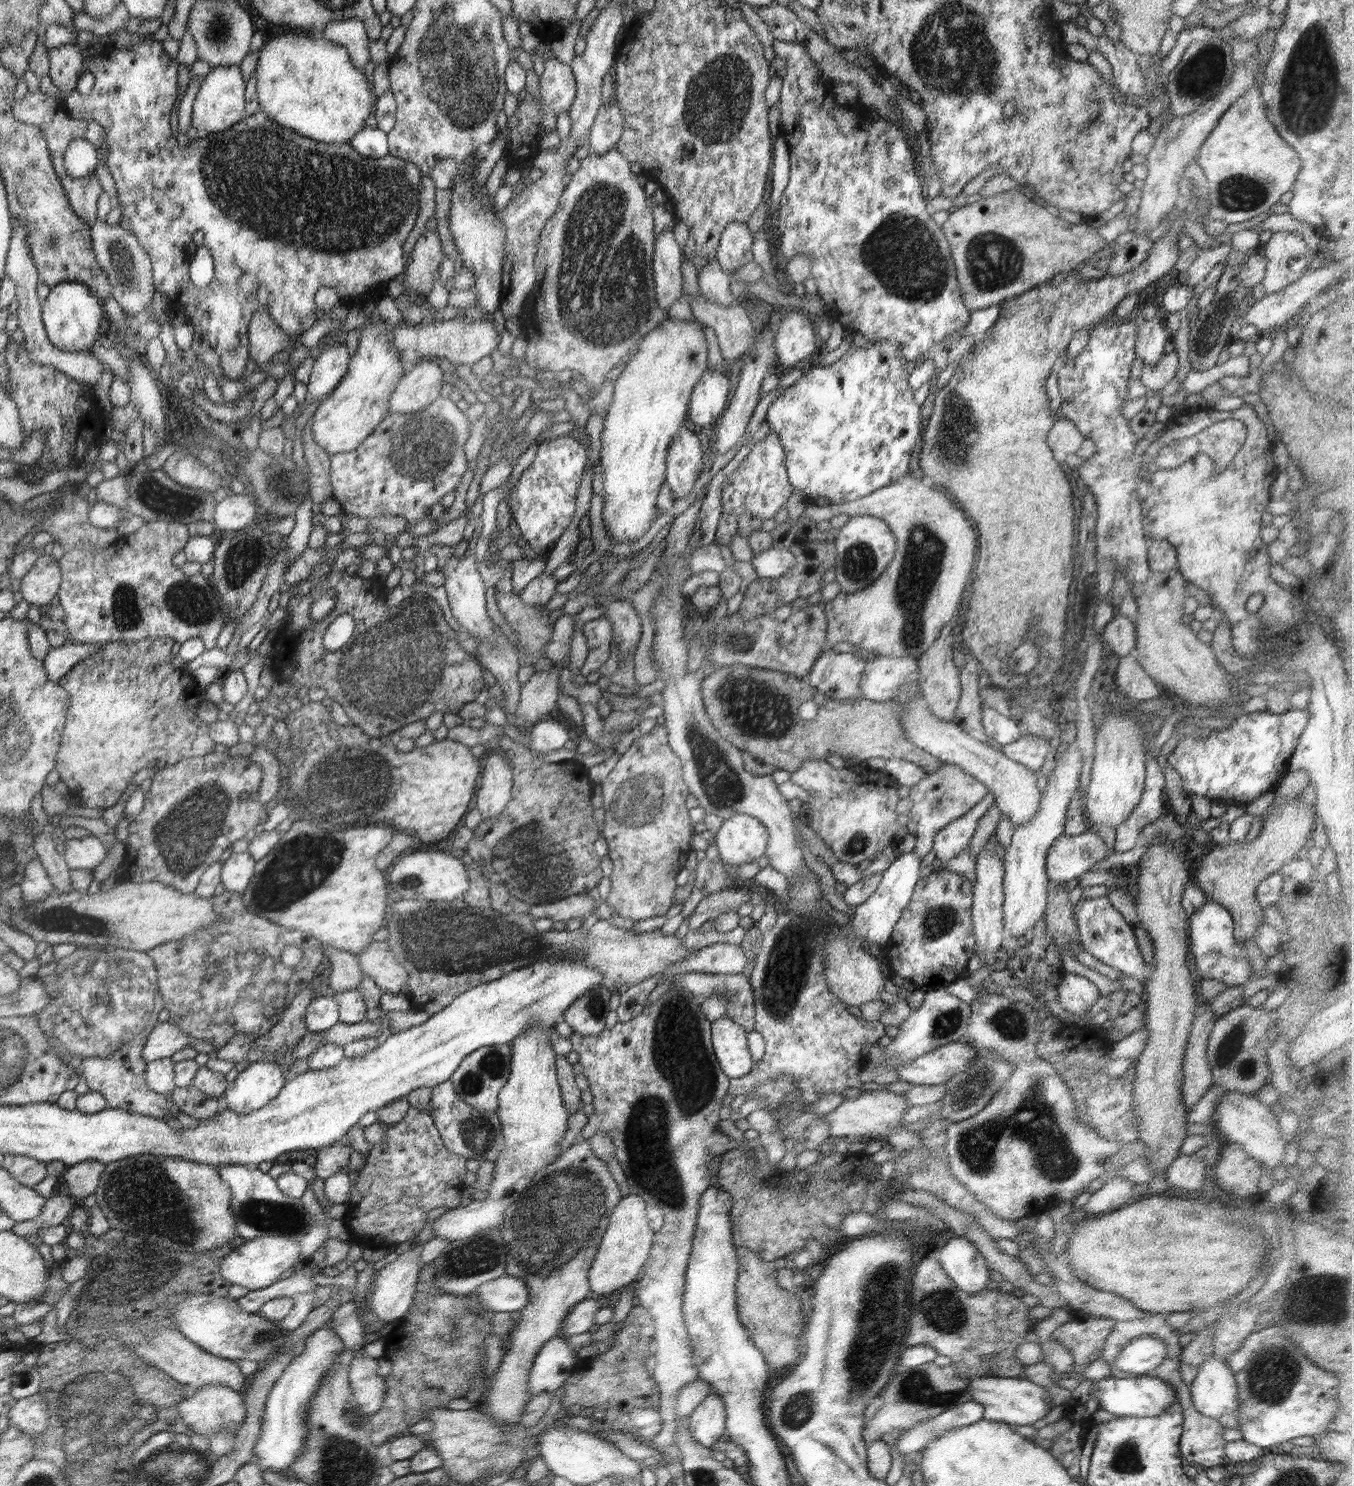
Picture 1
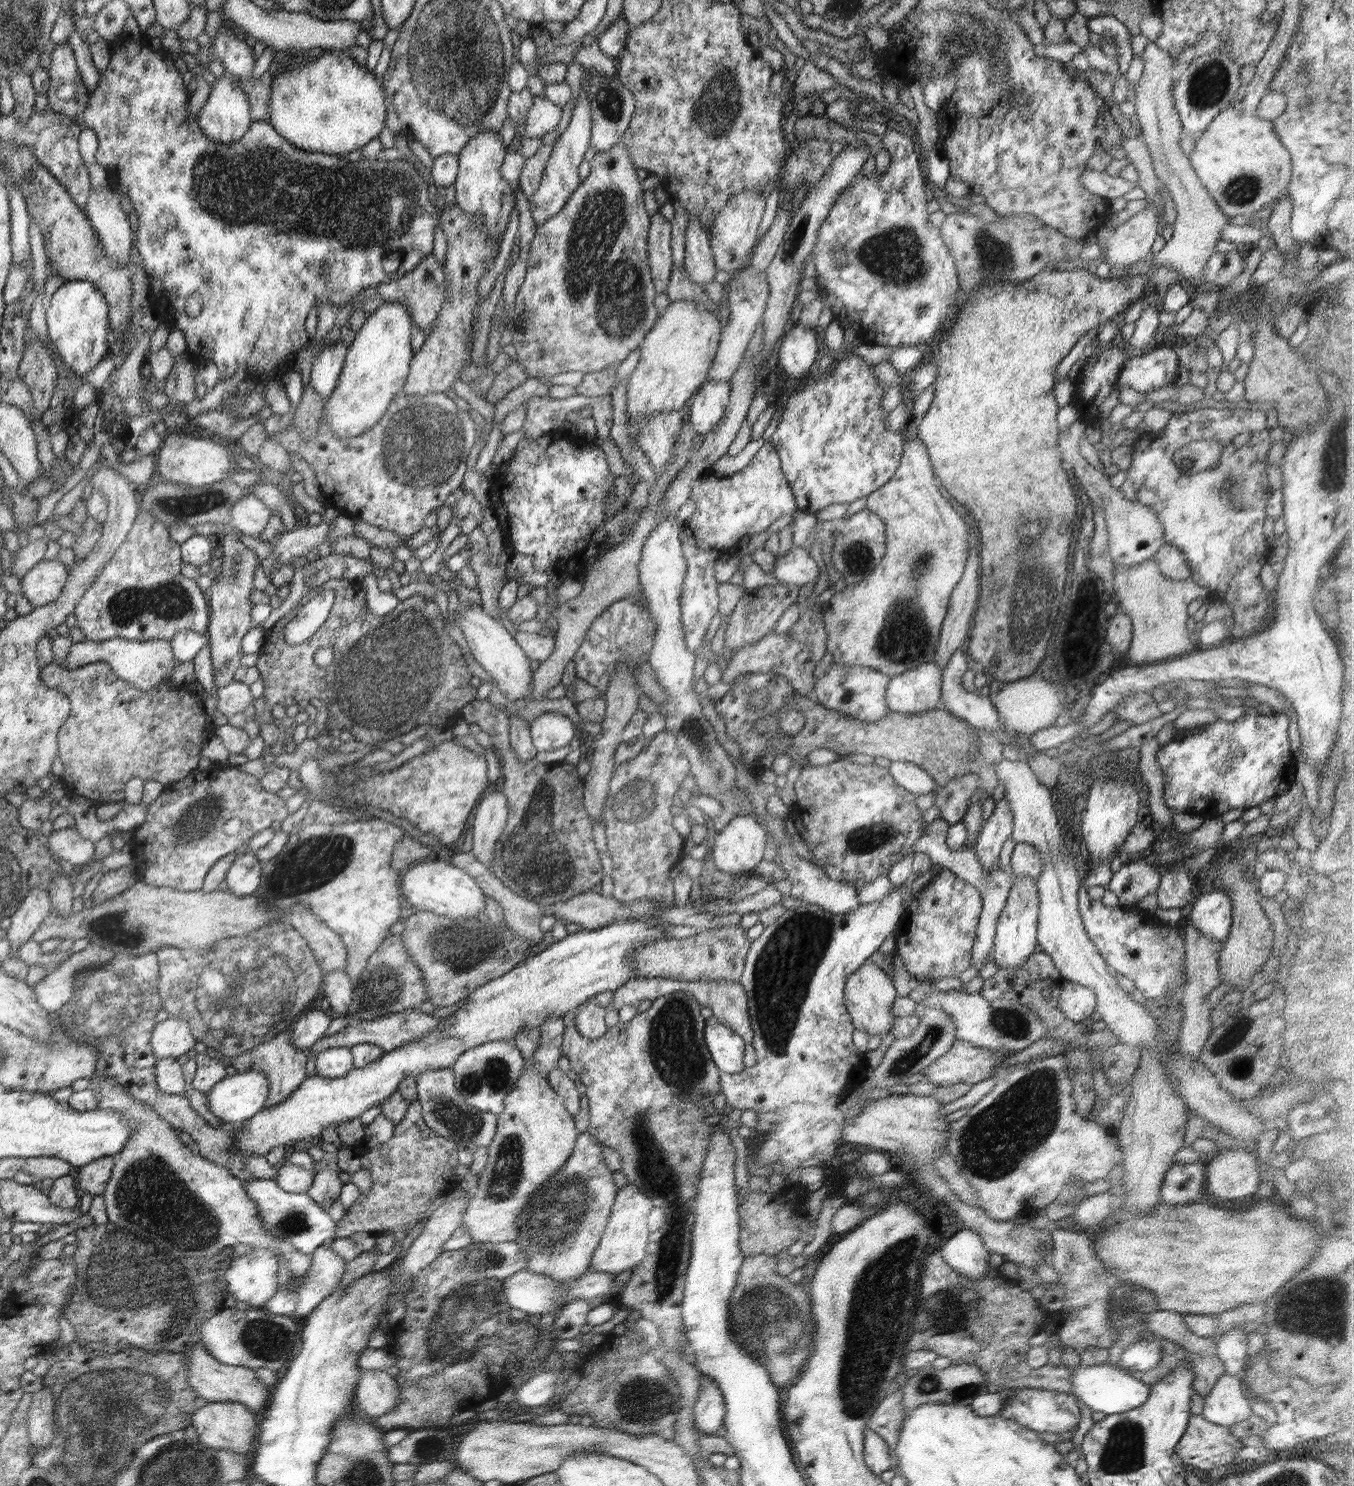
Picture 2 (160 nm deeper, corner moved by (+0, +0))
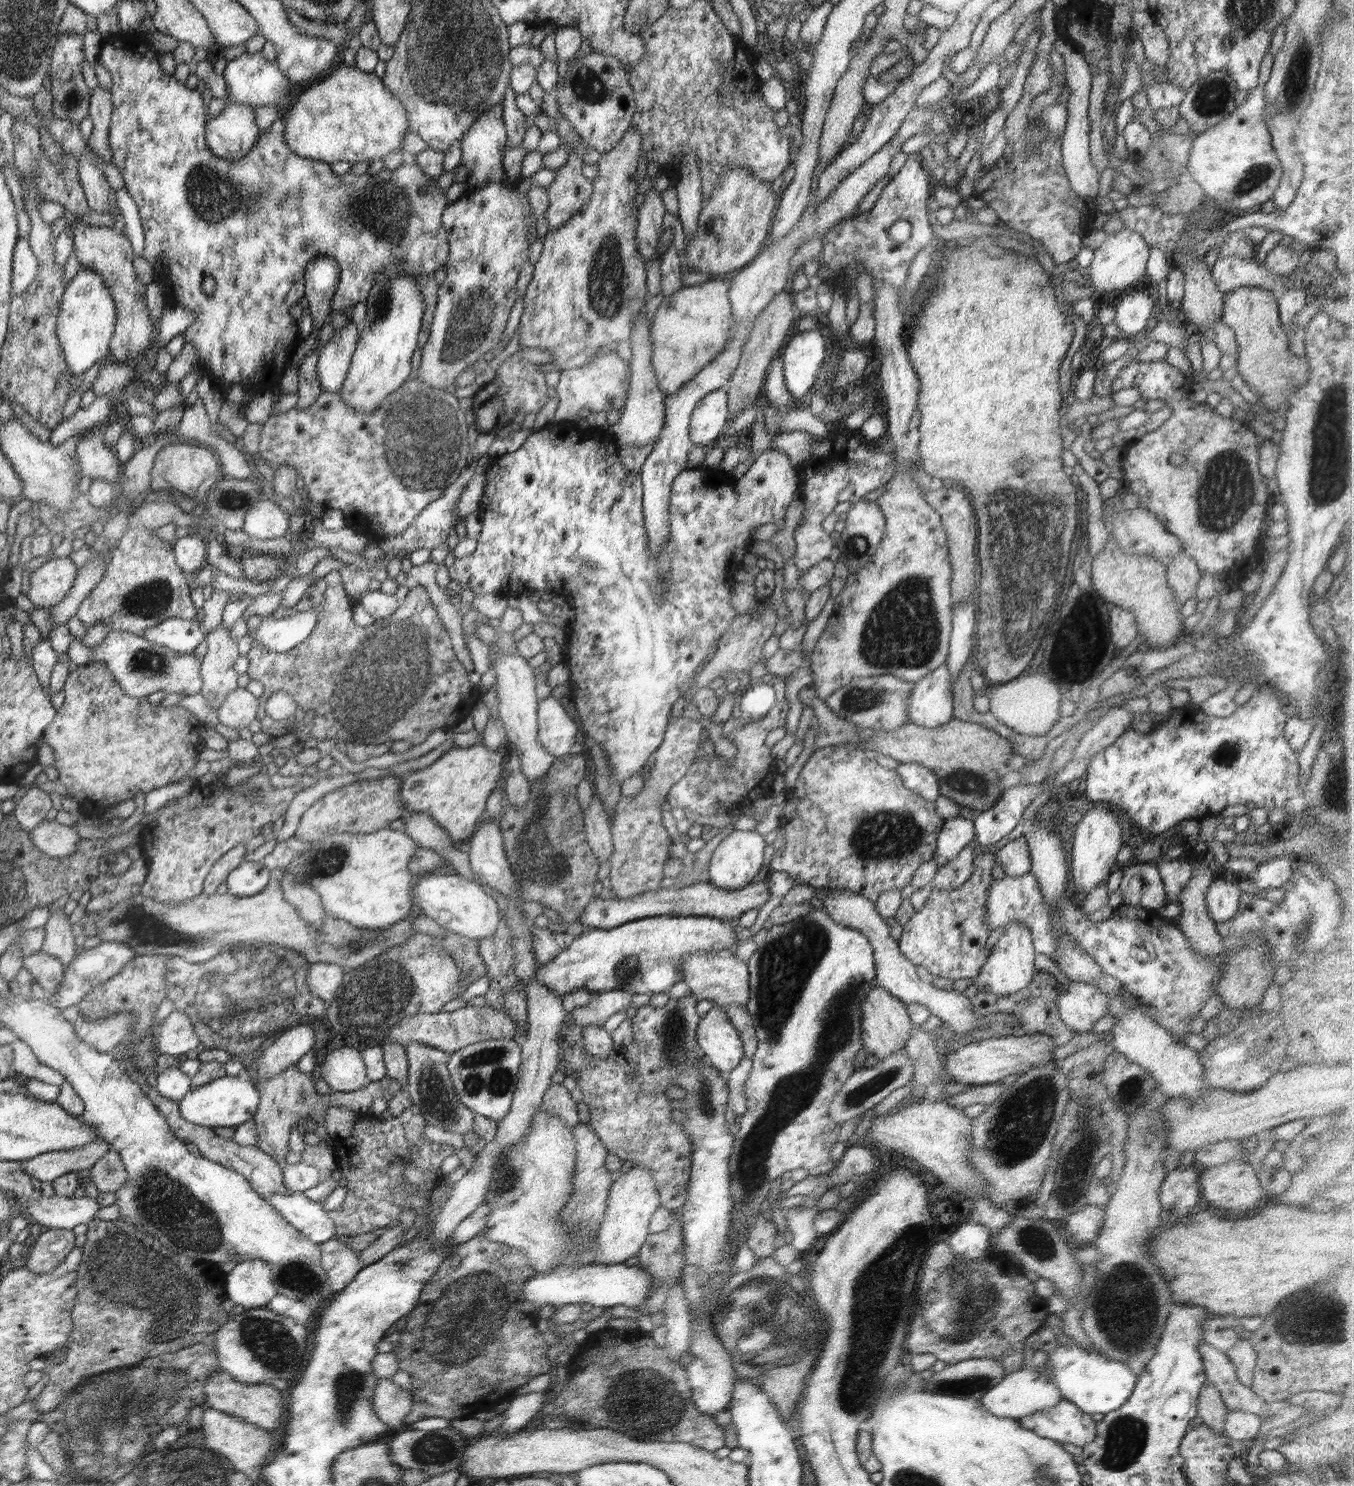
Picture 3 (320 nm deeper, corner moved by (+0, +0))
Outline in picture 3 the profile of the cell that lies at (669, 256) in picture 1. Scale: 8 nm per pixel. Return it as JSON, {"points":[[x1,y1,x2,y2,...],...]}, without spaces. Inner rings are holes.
{"points":[[654,186,643,194,643,201,636,210,637,229,636,243,638,252,648,260,658,260,658,242,664,232,666,224,662,217,666,214,661,193]]}

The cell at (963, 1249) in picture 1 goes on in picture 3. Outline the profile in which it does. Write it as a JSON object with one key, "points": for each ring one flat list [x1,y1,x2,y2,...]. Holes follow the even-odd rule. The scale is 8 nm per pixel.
{"points":[[966,1222,958,1227,946,1241,958,1256,973,1261,991,1252,992,1229,982,1223]]}

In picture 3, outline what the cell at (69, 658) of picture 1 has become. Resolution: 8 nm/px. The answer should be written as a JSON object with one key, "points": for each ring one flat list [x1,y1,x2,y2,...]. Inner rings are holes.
{"points":[[111,631,102,644,92,648,88,662,105,662,114,672,118,683,134,698,144,698,162,690,166,694,185,692,192,696,201,692,203,680,201,677,202,659,190,654,174,652,161,644,148,642,143,636,128,631]]}

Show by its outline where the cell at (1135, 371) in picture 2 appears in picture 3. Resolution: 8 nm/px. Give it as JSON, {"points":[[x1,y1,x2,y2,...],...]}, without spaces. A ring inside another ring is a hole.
{"points":[[1168,359,1130,362,1113,382,1114,392,1135,388,1142,400,1157,398,1172,410,1170,418,1161,426,1124,447,1121,461,1123,486,1138,496,1142,508,1154,513,1162,526,1181,540,1184,552,1196,560,1202,574,1222,573,1244,564,1242,572,1234,572,1234,576,1242,576,1244,572,1252,571,1252,556,1258,548,1264,549,1260,545,1260,524,1268,514,1273,495,1267,491,1268,479,1259,471,1258,452,1267,440,1261,438,1246,421,1222,418,1215,412,1213,399,1200,405,1188,398,1190,378,1175,367],[1180,455,1186,457,1181,465,1173,460]]}

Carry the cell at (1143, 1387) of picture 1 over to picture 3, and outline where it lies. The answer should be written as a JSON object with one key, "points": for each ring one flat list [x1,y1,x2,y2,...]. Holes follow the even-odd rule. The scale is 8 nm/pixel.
{"points":[[1075,1341,1068,1346,1056,1346,1048,1352,1049,1358,1043,1367,1049,1370,1052,1380,1060,1389,1061,1395,1070,1400,1080,1411,1093,1415,1108,1415,1124,1406,1136,1386,1137,1375,1124,1362,1108,1359,1097,1352,1088,1352]]}

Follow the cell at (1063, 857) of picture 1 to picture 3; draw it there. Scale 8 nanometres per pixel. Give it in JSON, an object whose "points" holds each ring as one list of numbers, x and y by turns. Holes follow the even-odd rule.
{"points":[[1024,837,1008,842,996,852,995,862,1010,877,1022,877,1031,870,1030,850]]}

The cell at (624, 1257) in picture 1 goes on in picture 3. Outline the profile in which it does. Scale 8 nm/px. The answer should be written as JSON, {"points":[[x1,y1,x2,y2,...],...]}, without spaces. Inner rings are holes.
{"points":[[633,1166,626,1173,617,1174,608,1191,607,1207,596,1236,597,1253,593,1262,596,1265,622,1264,628,1258,637,1256,650,1234,649,1222,660,1203,661,1196,649,1168]]}

